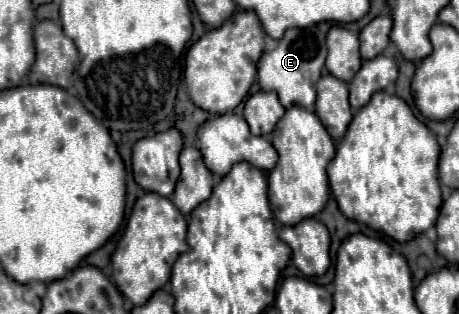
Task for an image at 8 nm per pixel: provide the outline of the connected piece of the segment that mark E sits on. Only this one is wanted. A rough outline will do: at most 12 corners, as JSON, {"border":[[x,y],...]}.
{"border":[[316,25],[265,38],[262,91],[284,107],[316,101],[326,61]]}

